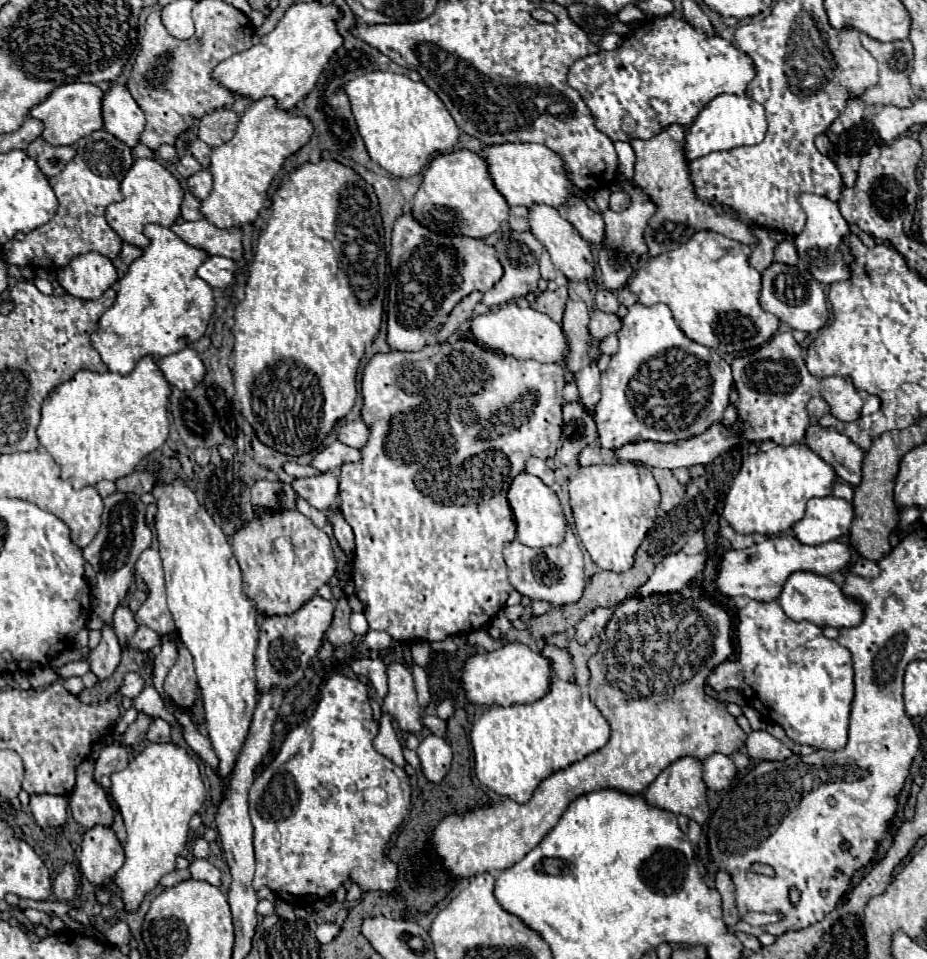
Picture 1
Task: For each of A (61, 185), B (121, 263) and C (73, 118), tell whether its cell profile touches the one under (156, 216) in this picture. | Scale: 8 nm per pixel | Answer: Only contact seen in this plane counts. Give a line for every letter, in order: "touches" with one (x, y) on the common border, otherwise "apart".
A: touches (116, 202)
B: touches (132, 244)
C: apart

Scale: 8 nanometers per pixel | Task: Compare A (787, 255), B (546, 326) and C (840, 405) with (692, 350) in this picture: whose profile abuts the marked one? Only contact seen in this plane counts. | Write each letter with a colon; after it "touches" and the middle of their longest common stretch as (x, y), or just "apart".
A: apart
B: apart
C: touches (731, 372)

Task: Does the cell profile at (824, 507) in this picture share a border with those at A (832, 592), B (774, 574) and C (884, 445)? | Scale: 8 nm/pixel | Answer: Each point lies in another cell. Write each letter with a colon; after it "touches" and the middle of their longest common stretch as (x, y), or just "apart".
A: apart
B: touches (814, 544)
C: touches (853, 517)

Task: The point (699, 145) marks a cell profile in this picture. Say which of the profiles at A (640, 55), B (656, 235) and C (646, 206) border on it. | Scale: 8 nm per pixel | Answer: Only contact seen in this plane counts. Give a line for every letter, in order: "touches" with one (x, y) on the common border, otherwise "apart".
A: touches (711, 100)
B: touches (683, 146)
C: apart

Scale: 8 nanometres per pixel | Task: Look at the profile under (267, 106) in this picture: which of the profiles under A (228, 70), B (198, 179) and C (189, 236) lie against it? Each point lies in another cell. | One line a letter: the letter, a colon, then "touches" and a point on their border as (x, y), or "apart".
A: touches (275, 100)
B: touches (212, 184)
C: touches (219, 226)

